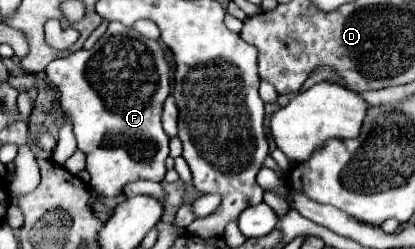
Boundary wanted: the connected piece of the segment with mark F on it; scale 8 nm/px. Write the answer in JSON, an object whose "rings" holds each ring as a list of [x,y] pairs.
{"rings":[[[109,23],[105,35],[93,49],[75,51],[69,57],[55,59],[45,69],[47,77],[61,91],[59,107],[73,121],[77,147],[87,155],[87,171],[91,175],[89,187],[99,197],[115,199],[123,187],[137,179],[161,181],[165,175],[165,159],[169,157],[169,137],[161,127],[163,101],[171,93],[171,65],[165,59],[165,49],[159,41],[147,37],[133,37],[123,23]]]}

